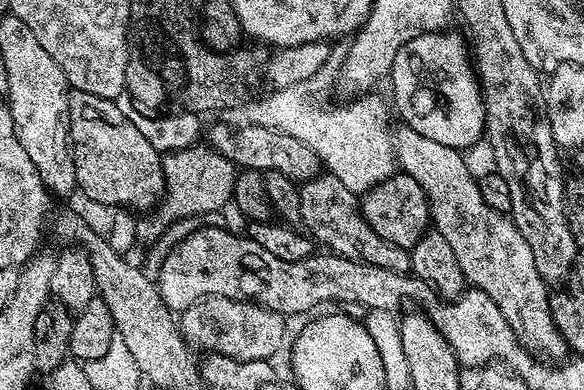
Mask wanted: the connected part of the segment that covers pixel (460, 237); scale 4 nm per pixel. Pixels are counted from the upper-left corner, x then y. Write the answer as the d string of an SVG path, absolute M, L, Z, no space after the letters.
M408 127L396 130L393 150L397 153L400 172L411 175L423 187L429 200L432 228L451 243L451 251L459 259L466 282L495 299L495 307L499 307L524 349L542 359L564 358L567 346L564 335L557 329L554 306L549 306L550 286L535 271L531 247L527 247L527 239L519 235L506 214L483 203L477 177L461 158L462 150L435 143L435 139L427 139Z

